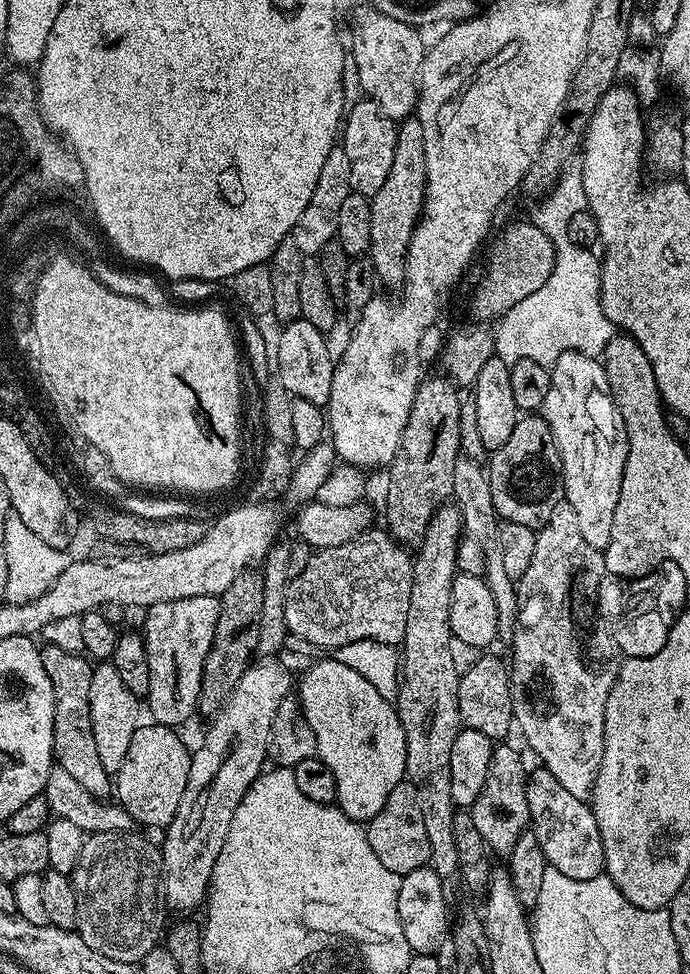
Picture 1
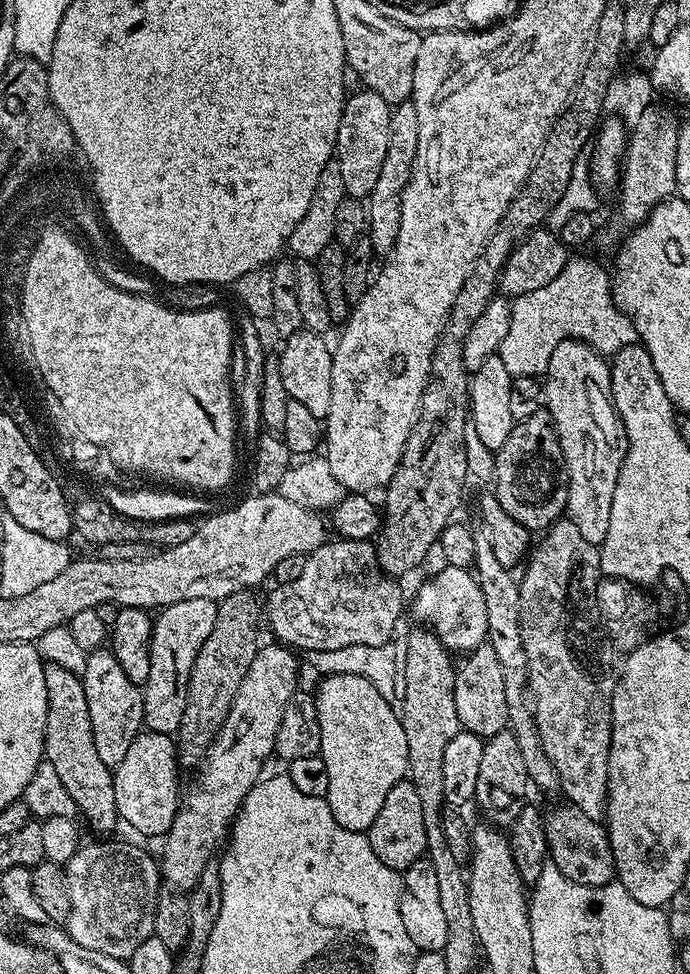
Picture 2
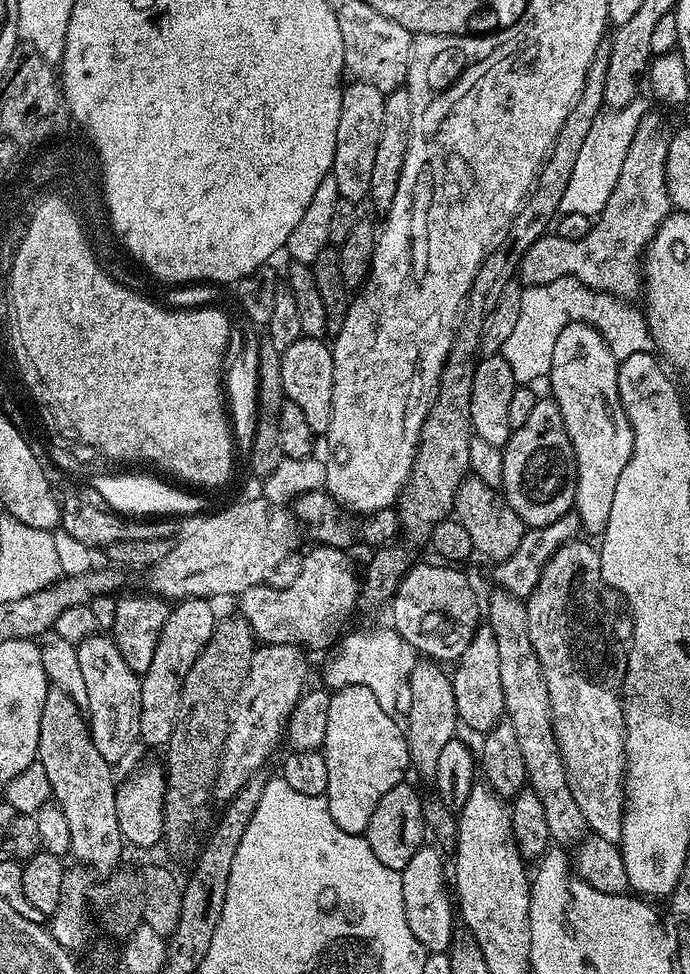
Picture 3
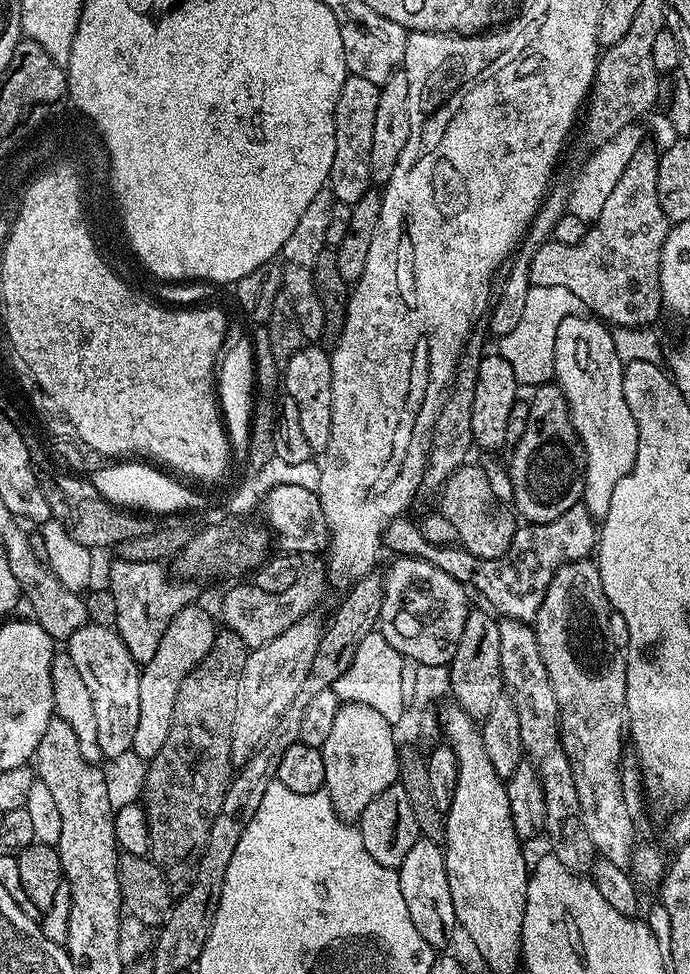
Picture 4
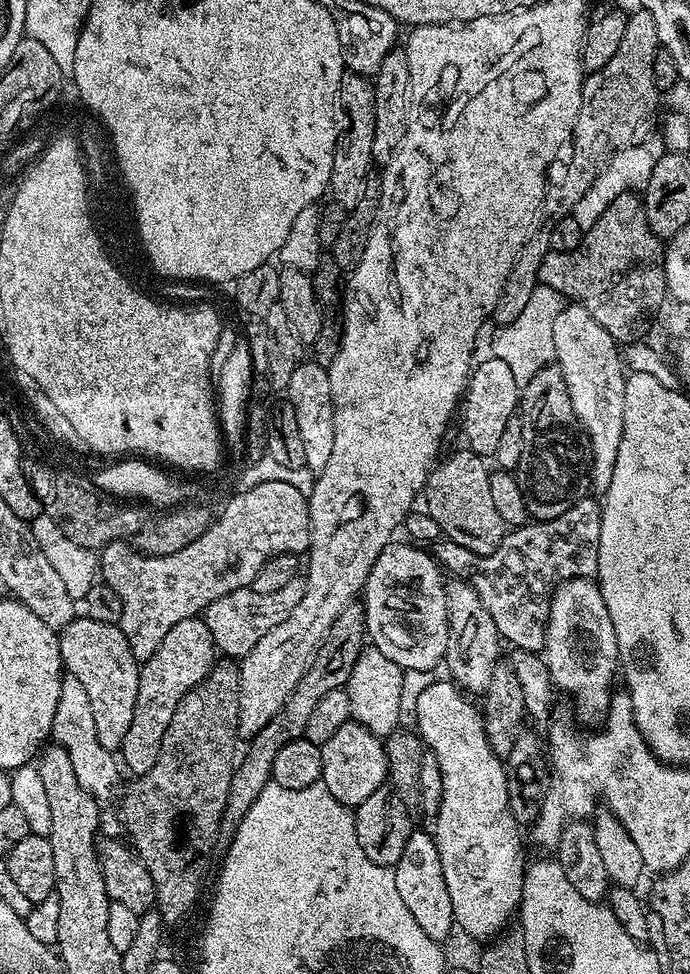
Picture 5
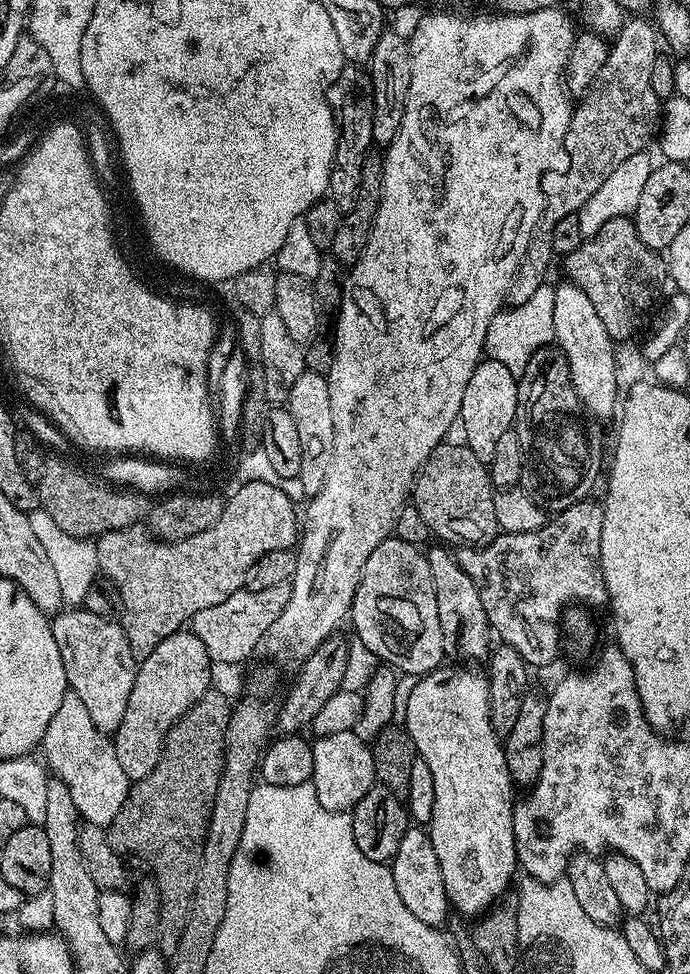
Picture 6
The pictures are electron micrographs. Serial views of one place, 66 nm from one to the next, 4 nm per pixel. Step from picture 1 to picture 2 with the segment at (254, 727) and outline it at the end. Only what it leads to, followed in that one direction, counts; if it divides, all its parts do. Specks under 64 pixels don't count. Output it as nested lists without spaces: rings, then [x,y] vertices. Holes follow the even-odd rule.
[[[261,646],[257,650],[254,662],[250,662],[250,670],[246,670],[246,678],[242,678],[242,686],[238,686],[238,694],[234,694],[234,702],[222,722],[220,733],[212,741],[208,755],[199,765],[200,773],[197,774],[196,781],[193,782],[192,789],[188,792],[188,797],[186,797],[186,792],[173,824],[167,835],[163,837],[164,860],[162,856],[159,861],[162,880],[165,885],[171,886],[177,892],[185,894],[191,892],[198,882],[198,878],[202,878],[202,870],[206,870],[206,866],[213,863],[222,841],[229,835],[232,822],[235,820],[236,813],[239,812],[246,794],[250,794],[250,790],[261,779],[260,771],[264,768],[264,759],[268,755],[271,757],[276,751],[278,726],[282,722],[286,702],[290,702],[292,695],[298,691],[298,684],[296,684],[297,653],[288,646],[275,647]]]

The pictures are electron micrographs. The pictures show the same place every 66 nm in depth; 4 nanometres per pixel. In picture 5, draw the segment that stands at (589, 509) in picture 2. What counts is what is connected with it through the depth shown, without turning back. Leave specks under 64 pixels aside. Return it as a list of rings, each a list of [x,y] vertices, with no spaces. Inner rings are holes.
[[[575,302],[565,303],[564,309],[554,318],[554,350],[555,363],[560,365],[566,378],[566,390],[570,394],[570,406],[574,406],[574,414],[580,420],[580,427],[588,437],[592,448],[592,488],[603,494],[610,486],[610,478],[614,478],[614,462],[618,462],[618,446],[622,442],[622,426],[626,414],[626,386],[624,377],[626,365],[622,359],[621,349],[614,338],[598,322],[594,322],[594,314]]]

